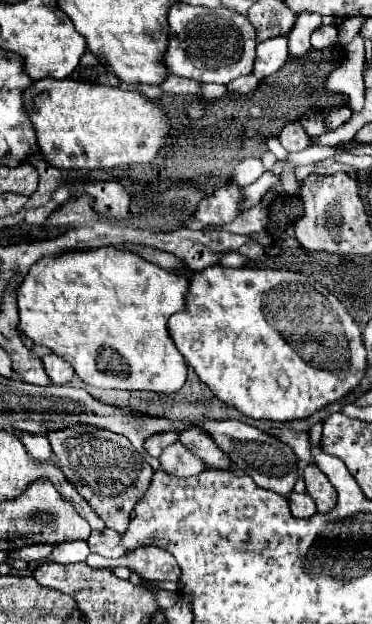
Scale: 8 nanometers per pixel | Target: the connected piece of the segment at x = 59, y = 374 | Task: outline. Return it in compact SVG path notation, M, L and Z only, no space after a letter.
M48 355L48 357L44 357L42 361L44 361L44 369L46 369L46 373L48 373L48 377L50 377L52 383L56 383L56 385L66 385L66 383L72 381L74 369L72 369L62 357L58 357L58 355Z

